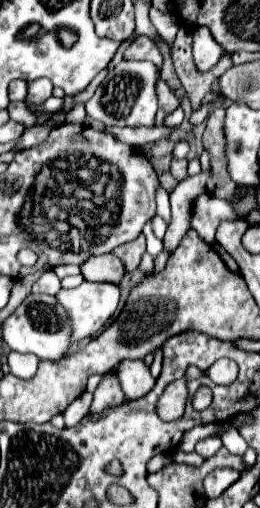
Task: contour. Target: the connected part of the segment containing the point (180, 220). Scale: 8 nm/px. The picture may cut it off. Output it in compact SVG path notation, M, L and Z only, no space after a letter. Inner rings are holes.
M210 170L200 172L196 176L188 176L182 180L170 194L170 206L172 206L172 220L168 224L166 236L164 236L164 250L172 254L184 234L190 230L194 200L202 194L206 194L206 182L210 180Z

